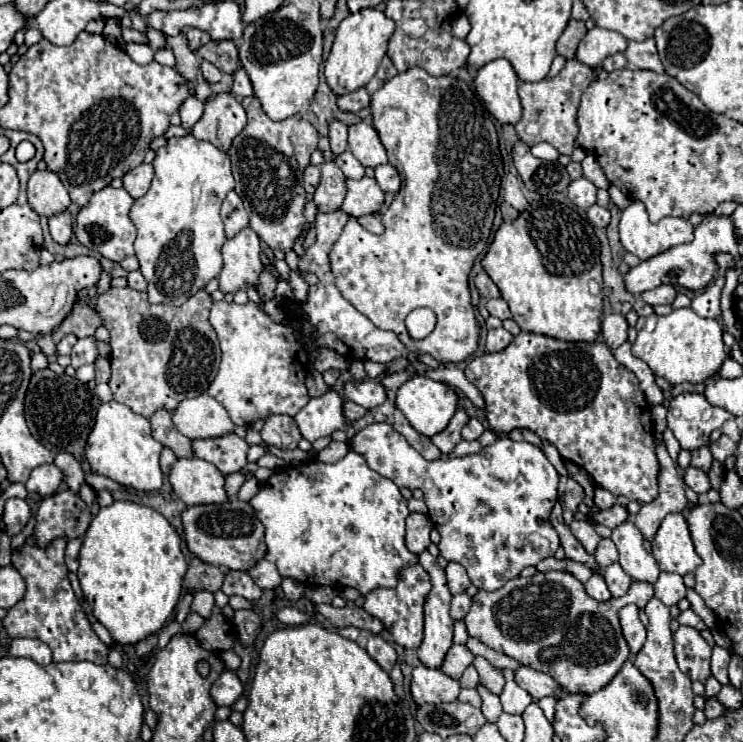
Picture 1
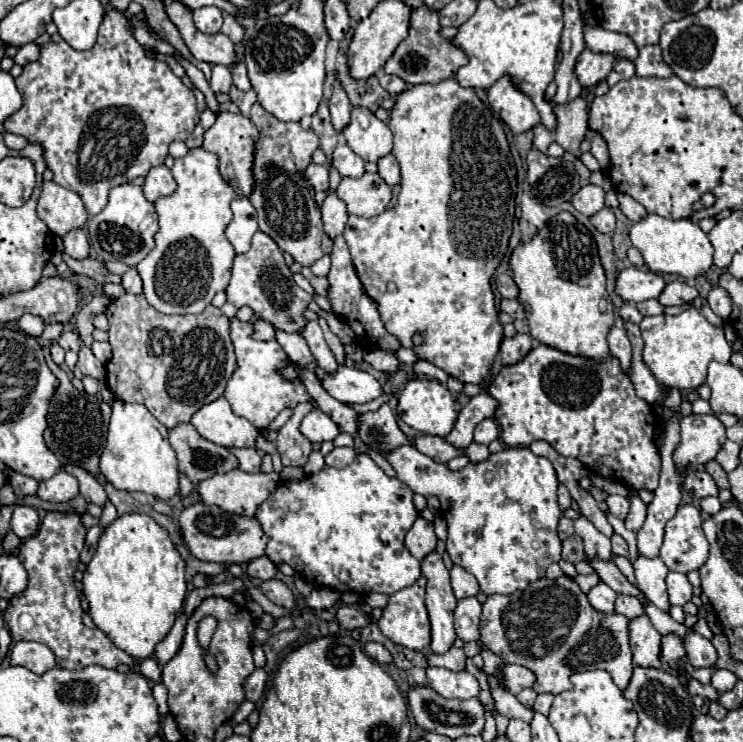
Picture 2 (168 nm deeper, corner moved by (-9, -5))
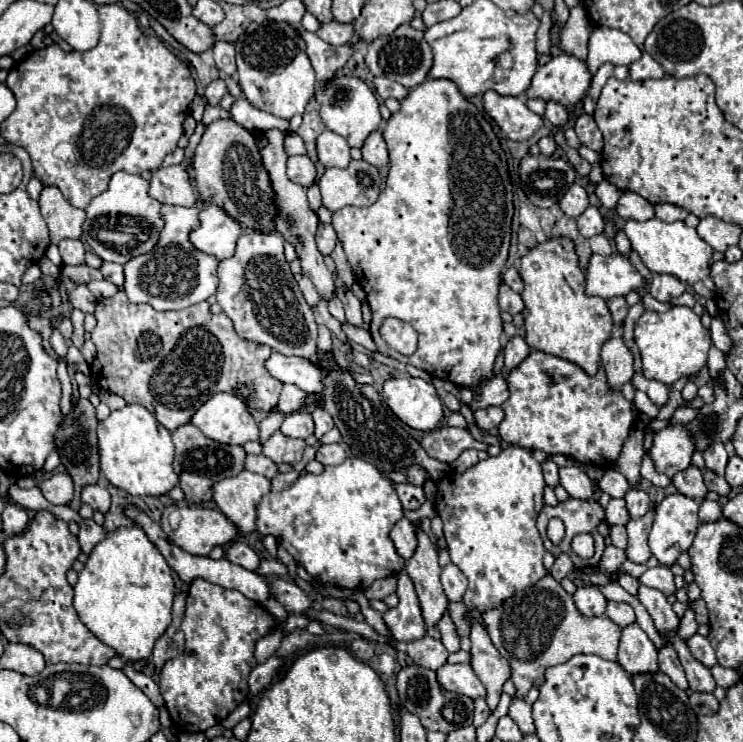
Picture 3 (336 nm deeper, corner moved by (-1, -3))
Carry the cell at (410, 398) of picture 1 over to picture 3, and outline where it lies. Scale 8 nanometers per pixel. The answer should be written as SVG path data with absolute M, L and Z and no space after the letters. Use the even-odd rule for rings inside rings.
M390 378L382 388L384 402L410 428L430 432L442 420L442 402L436 388L422 378Z

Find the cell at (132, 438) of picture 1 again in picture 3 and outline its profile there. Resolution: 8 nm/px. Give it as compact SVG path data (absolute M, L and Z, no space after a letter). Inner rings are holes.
M126 404L122 410L116 410L106 420L98 422L98 444L100 470L116 488L122 488L132 496L162 496L178 484L178 476L172 468L172 436L154 414L140 404Z

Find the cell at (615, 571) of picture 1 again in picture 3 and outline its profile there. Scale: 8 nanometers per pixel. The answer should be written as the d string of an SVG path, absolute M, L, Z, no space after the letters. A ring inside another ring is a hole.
M608 602L606 616L608 616L612 622L616 622L620 628L630 626L630 624L636 622L636 616L634 616L632 606L626 604L626 602Z

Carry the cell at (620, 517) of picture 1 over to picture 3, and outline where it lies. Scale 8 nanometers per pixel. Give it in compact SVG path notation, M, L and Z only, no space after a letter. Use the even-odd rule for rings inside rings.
M630 488L630 490L626 492L624 500L626 500L626 504L628 504L628 512L630 512L632 518L644 516L644 514L650 510L650 504L652 504L650 498L648 498L648 494L646 494L644 490L640 490L640 488Z

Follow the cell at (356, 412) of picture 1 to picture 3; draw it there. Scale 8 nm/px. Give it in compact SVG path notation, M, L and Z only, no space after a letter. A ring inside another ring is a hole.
M318 408L318 410L312 412L312 420L314 420L314 426L316 426L314 428L314 436L316 438L322 438L322 434L326 434L328 430L334 428L332 416L326 410L322 410L322 408Z

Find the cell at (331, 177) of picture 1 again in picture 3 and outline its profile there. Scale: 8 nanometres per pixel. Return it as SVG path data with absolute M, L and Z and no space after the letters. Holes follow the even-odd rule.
M320 224L318 230L316 230L316 246L318 246L318 250L324 256L332 254L334 244L336 244L336 232L334 232L332 224Z

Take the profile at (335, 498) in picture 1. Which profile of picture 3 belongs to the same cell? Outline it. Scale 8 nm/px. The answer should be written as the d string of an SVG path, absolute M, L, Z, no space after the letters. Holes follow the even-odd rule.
M348 458L338 466L328 466L322 474L302 474L290 488L282 492L268 492L258 506L258 532L262 536L274 534L278 542L302 562L310 576L342 588L368 588L378 578L396 576L404 570L404 558L396 552L388 532L394 522L402 518L402 504L398 494L370 462L362 458Z

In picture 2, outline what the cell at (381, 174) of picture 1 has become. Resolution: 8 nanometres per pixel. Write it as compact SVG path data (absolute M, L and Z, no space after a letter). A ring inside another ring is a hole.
M392 154L378 160L378 174L386 180L388 186L398 186L400 184L400 168L398 168L398 162Z

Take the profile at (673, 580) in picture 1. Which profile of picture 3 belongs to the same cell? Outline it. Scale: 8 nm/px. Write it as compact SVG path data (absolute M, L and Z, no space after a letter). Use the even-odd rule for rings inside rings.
M656 566L656 568L646 570L638 580L640 580L640 584L644 584L648 588L656 588L656 590L660 590L666 596L676 592L674 576L672 576L670 568L664 568L664 566Z

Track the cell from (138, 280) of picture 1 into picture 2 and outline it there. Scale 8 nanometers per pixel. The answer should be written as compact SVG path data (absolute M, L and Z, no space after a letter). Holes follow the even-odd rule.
M130 268L124 276L122 276L122 286L126 292L132 292L132 294L142 294L142 280L136 272L136 268Z

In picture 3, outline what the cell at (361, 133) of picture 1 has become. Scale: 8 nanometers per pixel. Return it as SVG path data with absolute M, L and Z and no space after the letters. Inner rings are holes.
M336 74L336 78L332 78L332 82L326 82L326 84L320 84L316 88L316 94L314 94L318 106L320 106L320 118L322 122L326 124L328 130L344 136L348 140L350 146L356 146L356 148L362 148L366 136L372 132L372 130L378 130L380 128L380 122L382 122L382 116L380 116L380 110L378 110L378 100L374 96L374 92L366 86L366 82L362 78L356 78L356 76L344 76L344 74Z

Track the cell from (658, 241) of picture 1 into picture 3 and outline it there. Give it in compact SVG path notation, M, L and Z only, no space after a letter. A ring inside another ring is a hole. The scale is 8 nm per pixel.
M658 218L636 222L628 220L624 226L626 236L632 242L632 248L642 256L642 262L648 266L652 274L672 274L678 280L690 284L696 294L704 298L712 298L716 292L716 286L710 278L710 258L712 258L712 246L708 246L694 228L688 228L684 222L662 222Z

